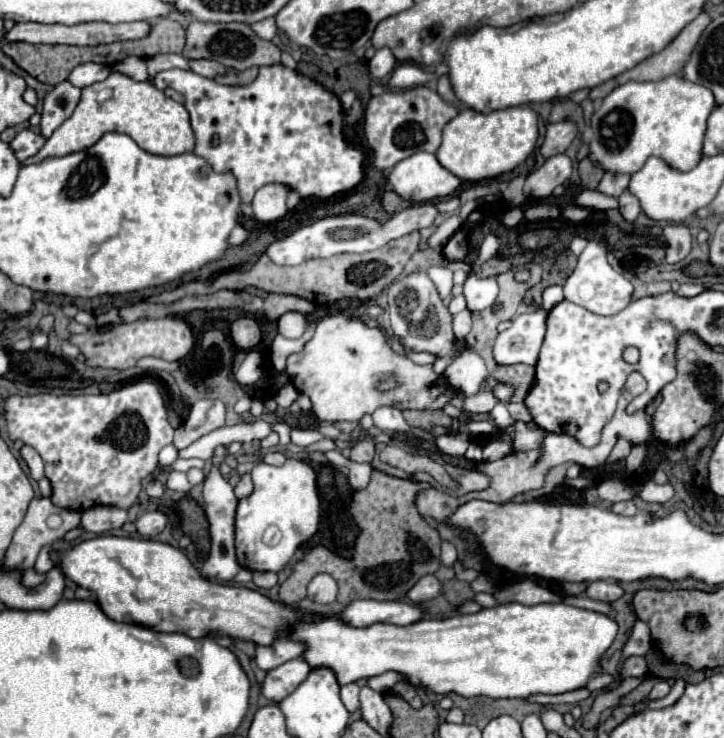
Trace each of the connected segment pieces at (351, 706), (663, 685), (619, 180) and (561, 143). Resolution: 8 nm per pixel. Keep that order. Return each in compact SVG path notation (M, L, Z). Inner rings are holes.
M351 682L341 686L341 700L349 712L355 712L359 708L359 684Z
M659 680L659 682L653 686L653 690L651 690L651 694L647 696L647 700L659 700L659 698L665 698L669 690L671 690L671 686L667 684L667 680Z
M605 172L603 180L599 182L599 192L607 194L607 196L615 196L619 198L619 194L629 186L629 174L613 174L613 172Z
M573 120L549 124L547 134L545 134L545 142L541 146L541 154L545 158L563 154L569 148L569 144L575 140L575 136L577 136L577 124Z

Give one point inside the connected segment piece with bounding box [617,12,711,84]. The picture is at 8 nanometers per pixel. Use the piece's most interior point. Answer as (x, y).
(671, 61)

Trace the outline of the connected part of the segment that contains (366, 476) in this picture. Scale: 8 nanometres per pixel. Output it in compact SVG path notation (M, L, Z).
M351 462L351 468L349 468L349 482L351 482L351 488L353 490L361 490L369 484L371 480L371 472L373 472L373 466L371 464L357 464L357 462Z

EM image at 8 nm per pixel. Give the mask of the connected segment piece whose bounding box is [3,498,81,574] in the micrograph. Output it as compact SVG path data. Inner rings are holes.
M35 498L35 500L29 504L29 510L27 510L27 514L25 514L21 526L17 528L17 532L15 532L15 536L13 536L13 542L11 542L9 550L5 552L3 568L5 568L5 570L17 570L17 572L21 572L21 574L23 574L25 570L33 568L39 550L41 550L43 546L47 546L49 542L55 542L57 538L65 536L69 530L77 528L77 526L79 526L79 520L81 520L81 512L57 508L57 506L53 506L51 498ZM51 516L59 516L61 522L57 522L55 526L51 526L51 524L47 522Z

